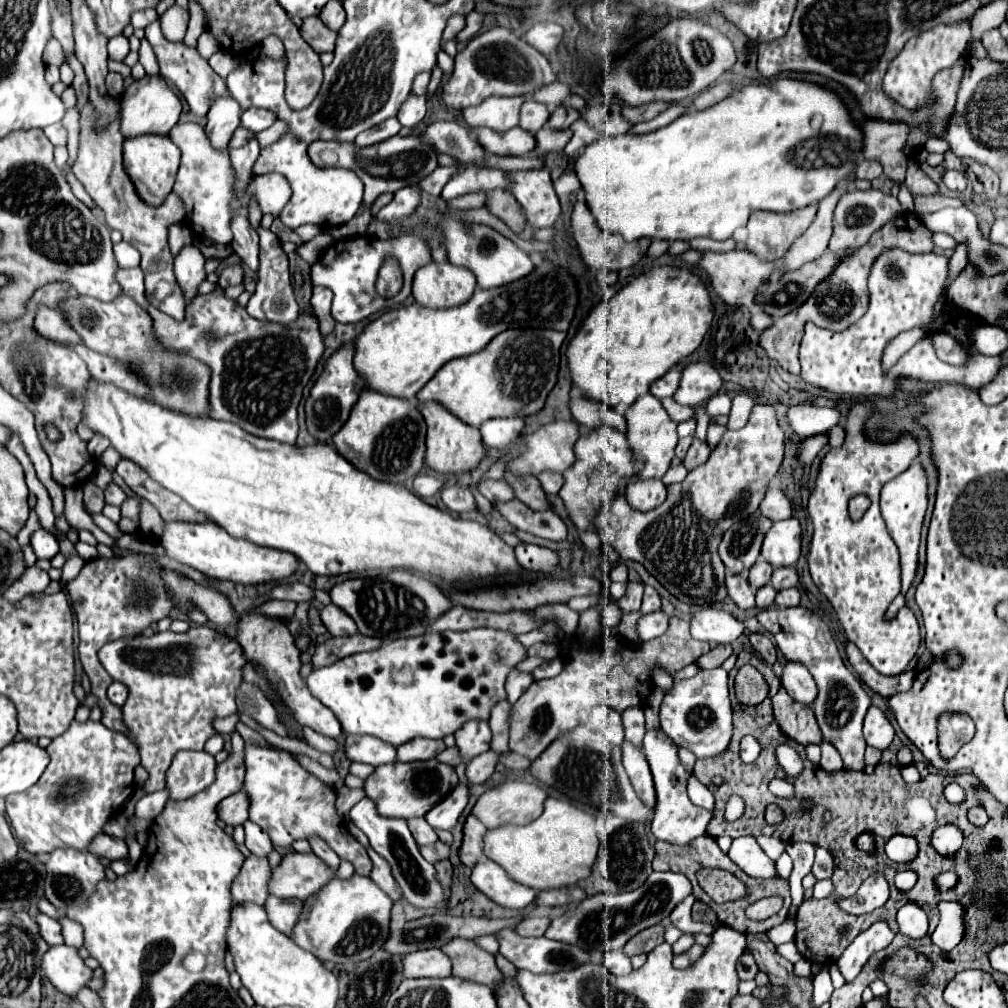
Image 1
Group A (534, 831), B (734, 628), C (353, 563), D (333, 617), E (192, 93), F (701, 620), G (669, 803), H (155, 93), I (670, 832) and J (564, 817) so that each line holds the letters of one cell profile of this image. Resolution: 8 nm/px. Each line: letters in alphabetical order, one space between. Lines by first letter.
A J
B F
C
D
E
G I
H

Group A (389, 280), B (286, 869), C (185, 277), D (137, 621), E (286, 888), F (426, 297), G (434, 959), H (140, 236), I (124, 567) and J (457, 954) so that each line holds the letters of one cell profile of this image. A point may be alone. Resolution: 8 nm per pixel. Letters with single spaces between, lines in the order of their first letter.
A
B E
C
D I
F
G
H
J

